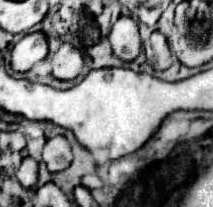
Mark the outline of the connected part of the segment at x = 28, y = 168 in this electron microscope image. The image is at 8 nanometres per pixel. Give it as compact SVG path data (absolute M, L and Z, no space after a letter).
M26 157L18 169L18 181L22 183L22 187L32 189L36 185L38 179L38 163L32 157Z

